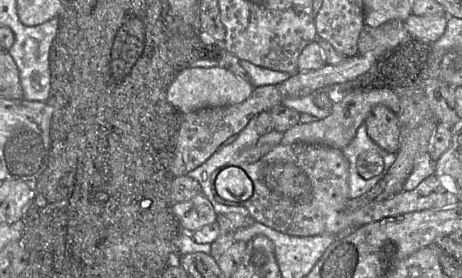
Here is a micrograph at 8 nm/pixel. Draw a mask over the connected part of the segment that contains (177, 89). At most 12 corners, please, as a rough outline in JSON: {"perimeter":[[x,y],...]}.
{"perimeter":[[187,67],[167,91],[183,114],[245,101],[249,80],[225,67]]}

